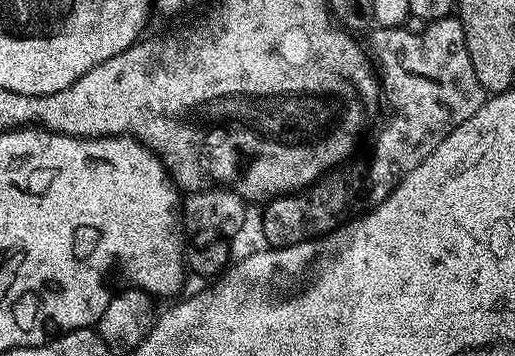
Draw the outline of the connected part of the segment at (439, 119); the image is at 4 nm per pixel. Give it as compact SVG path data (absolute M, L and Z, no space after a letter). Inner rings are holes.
M457 16L429 22L418 34L404 28L375 28L370 34L369 54L377 67L381 94L387 97L387 106L392 110L392 114L384 120L383 127L371 138L371 159L363 170L363 178L355 170L336 168L318 178L312 186L297 190L294 194L280 194L279 197L270 199L262 207L268 247L280 250L286 246L320 238L356 217L364 207L370 208L385 201L396 184L409 172L413 172L413 168L417 168L417 164L421 164L421 160L425 160L425 156L429 156L429 152L433 152L433 148L437 148L437 144L441 144L441 140L445 140L445 136L449 136L453 128L465 124L465 120L469 120L473 112L483 107L485 91L481 80L477 80L477 72L473 72L473 60L469 60L469 48L465 44L465 28Z

